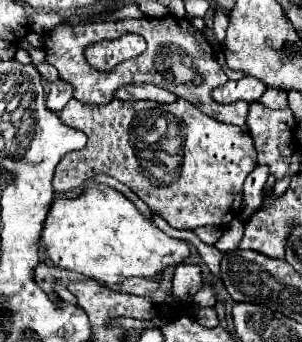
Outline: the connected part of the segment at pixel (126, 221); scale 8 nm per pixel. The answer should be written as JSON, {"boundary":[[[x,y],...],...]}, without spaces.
{"boundary":[[[85,180],[81,186],[83,186],[83,194],[79,194],[75,198],[57,196],[53,200],[47,220],[43,224],[39,246],[43,248],[45,256],[57,268],[65,268],[65,270],[73,270],[73,272],[91,276],[103,284],[117,284],[117,282],[123,282],[125,278],[131,278],[131,276],[155,278],[167,266],[177,266],[189,256],[187,242],[175,240],[175,238],[167,236],[165,232],[161,232],[121,192],[117,192],[105,184],[97,184],[95,180]]]}

